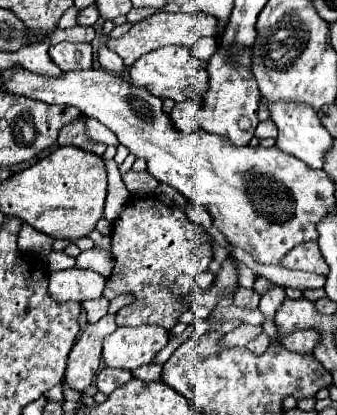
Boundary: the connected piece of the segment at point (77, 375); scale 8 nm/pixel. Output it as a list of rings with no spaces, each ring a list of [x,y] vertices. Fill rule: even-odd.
[[[107,314],[95,324],[87,324],[85,332],[79,336],[79,340],[73,344],[69,358],[67,358],[67,370],[65,370],[65,384],[71,390],[83,392],[91,386],[99,364],[101,364],[101,344],[107,334],[111,334],[117,328],[115,316]]]

